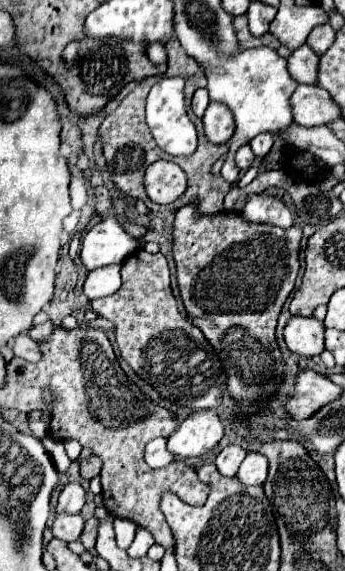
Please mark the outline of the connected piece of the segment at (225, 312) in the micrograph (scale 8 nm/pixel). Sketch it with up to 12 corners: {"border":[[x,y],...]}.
{"border":[[181,207],[181,299],[249,413],[275,391],[275,325],[301,229]]}

